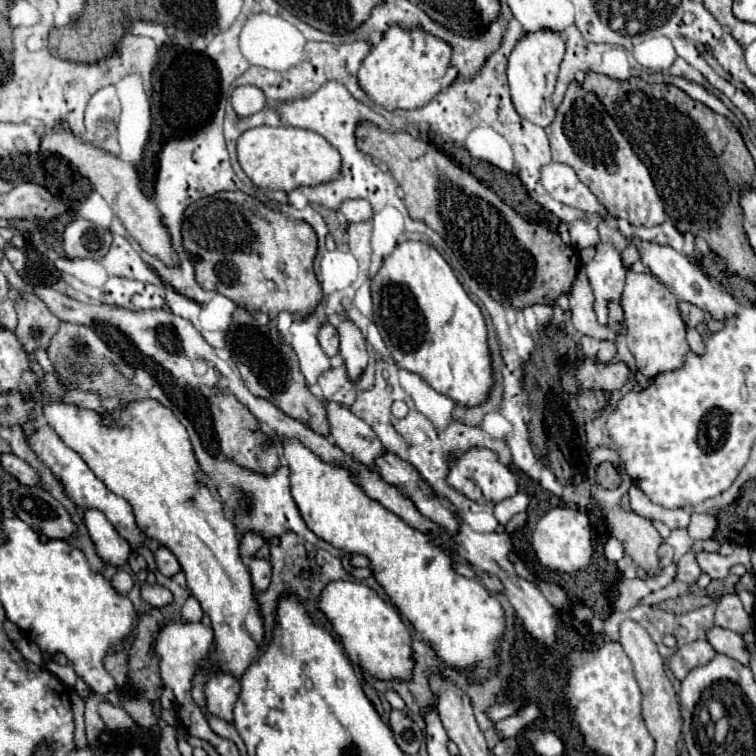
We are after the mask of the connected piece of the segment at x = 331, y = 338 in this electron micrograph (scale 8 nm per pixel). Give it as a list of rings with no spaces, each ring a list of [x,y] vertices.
[[[329,321],[323,323],[323,327],[321,327],[321,331],[319,331],[317,337],[319,337],[321,349],[323,349],[329,357],[335,357],[335,355],[339,353],[339,337],[337,337],[337,329],[335,329]]]

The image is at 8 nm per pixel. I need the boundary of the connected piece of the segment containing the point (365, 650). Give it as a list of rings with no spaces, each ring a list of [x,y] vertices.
[[[359,581],[329,583],[323,589],[319,609],[331,619],[339,633],[345,653],[361,669],[367,669],[379,679],[409,679],[413,669],[411,635],[403,625],[395,607],[385,603],[373,589]]]

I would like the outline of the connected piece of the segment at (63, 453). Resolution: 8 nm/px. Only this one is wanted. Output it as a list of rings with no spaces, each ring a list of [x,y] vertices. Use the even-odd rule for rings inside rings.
[[[49,425],[41,427],[37,433],[31,435],[29,447],[31,447],[31,449],[35,451],[35,455],[53,471],[53,475],[55,475],[55,477],[61,481],[61,485],[65,487],[67,495],[69,495],[77,505],[81,505],[83,509],[95,507],[95,509],[103,511],[103,513],[107,515],[107,519],[113,523],[113,527],[119,531],[119,535],[125,537],[131,547],[135,547],[135,545],[139,545],[139,543],[149,543],[147,537],[145,537],[145,535],[137,529],[137,525],[135,525],[135,517],[133,517],[131,505],[129,505],[123,497],[111,493],[111,491],[105,487],[105,483],[95,477],[95,473],[87,467],[87,463],[85,463],[73,449],[69,449],[69,447],[55,435],[55,431],[53,431]]]

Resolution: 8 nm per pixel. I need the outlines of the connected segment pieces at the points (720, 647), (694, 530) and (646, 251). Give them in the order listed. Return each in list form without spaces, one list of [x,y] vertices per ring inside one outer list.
[[[711,627],[711,629],[707,629],[707,641],[717,653],[727,655],[743,665],[749,663],[747,645],[745,645],[743,637],[737,635],[735,631],[723,629],[723,627]]]
[[[691,513],[691,521],[689,521],[689,527],[687,527],[691,539],[695,539],[695,541],[711,539],[715,529],[717,529],[715,517],[711,517],[707,513]]]
[[[629,237],[629,241],[637,247],[637,251],[639,251],[639,255],[641,255],[641,263],[643,263],[661,283],[665,283],[667,287],[675,287],[675,293],[677,293],[679,299],[689,301],[689,303],[701,307],[703,311],[711,313],[711,315],[713,315],[715,319],[719,319],[719,321],[727,319],[727,315],[735,315],[735,311],[739,309],[739,305],[733,301],[733,297],[731,297],[727,291],[715,287],[683,253],[675,251],[673,247],[667,247],[667,245],[661,245],[661,243],[653,243],[653,241],[645,241],[645,239],[639,239],[639,237]]]

